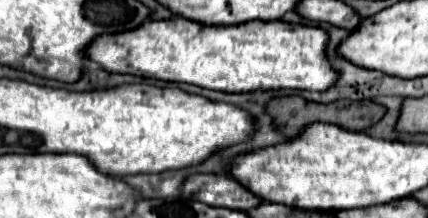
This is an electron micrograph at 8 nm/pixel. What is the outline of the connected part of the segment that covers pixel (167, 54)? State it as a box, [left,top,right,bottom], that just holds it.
[90,17,338,93]

